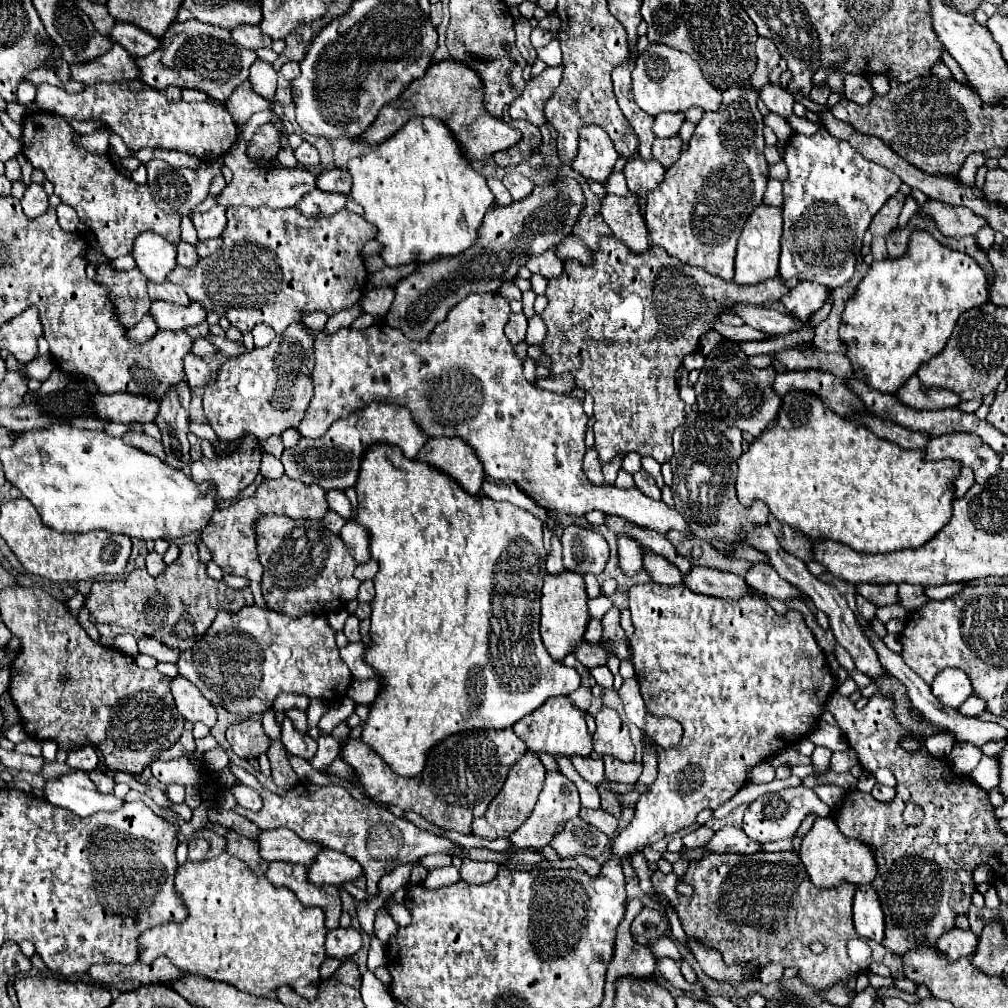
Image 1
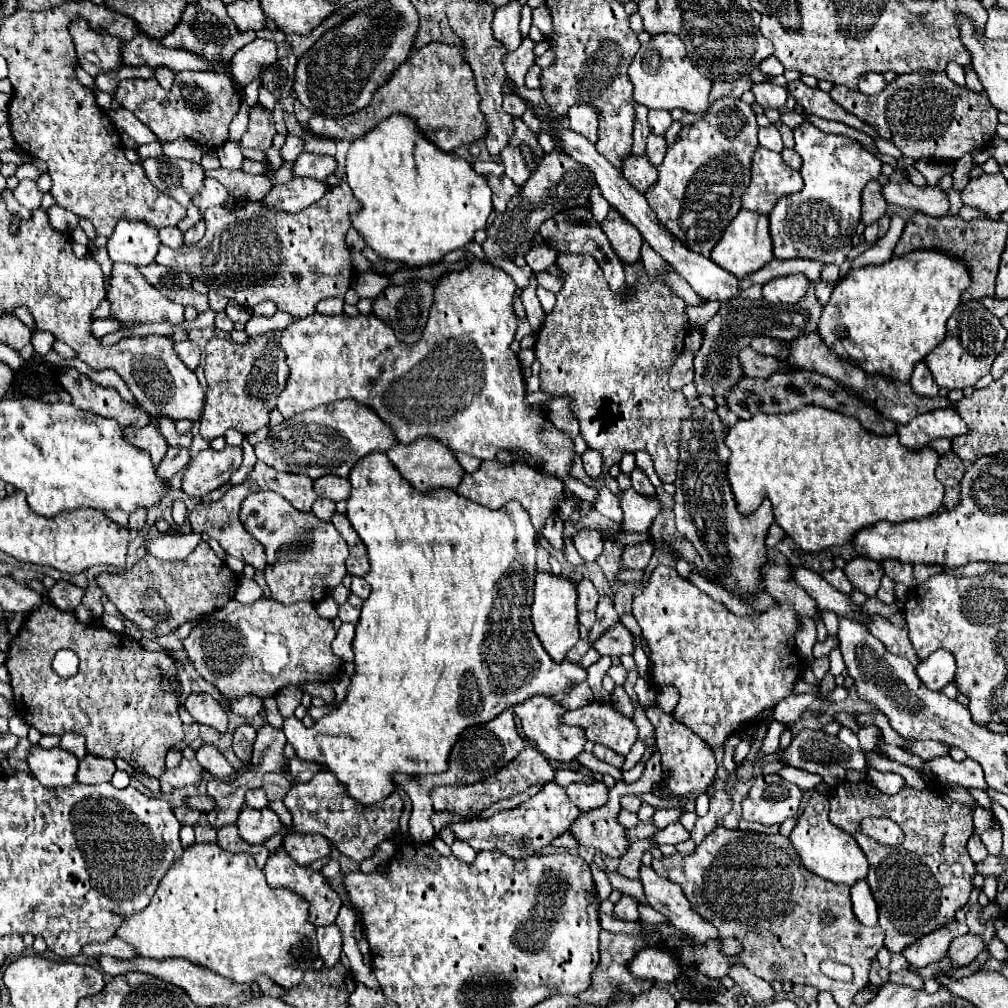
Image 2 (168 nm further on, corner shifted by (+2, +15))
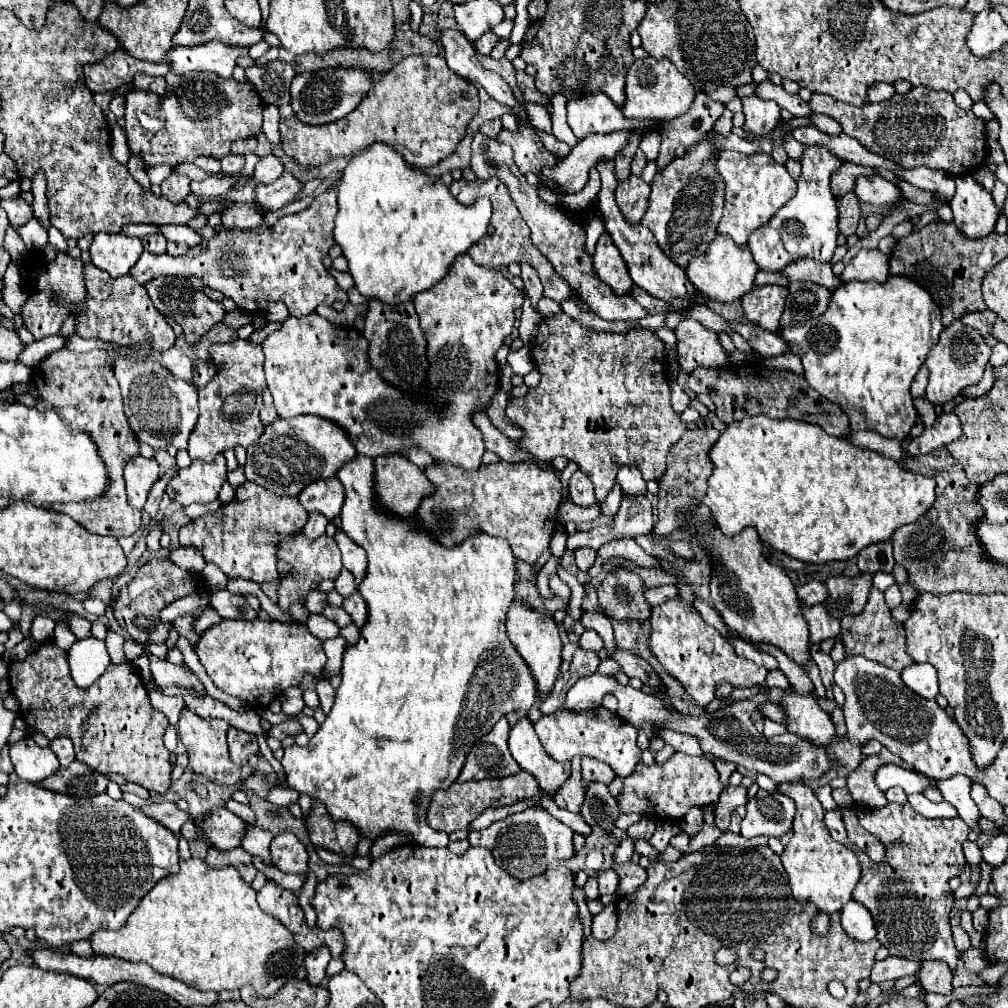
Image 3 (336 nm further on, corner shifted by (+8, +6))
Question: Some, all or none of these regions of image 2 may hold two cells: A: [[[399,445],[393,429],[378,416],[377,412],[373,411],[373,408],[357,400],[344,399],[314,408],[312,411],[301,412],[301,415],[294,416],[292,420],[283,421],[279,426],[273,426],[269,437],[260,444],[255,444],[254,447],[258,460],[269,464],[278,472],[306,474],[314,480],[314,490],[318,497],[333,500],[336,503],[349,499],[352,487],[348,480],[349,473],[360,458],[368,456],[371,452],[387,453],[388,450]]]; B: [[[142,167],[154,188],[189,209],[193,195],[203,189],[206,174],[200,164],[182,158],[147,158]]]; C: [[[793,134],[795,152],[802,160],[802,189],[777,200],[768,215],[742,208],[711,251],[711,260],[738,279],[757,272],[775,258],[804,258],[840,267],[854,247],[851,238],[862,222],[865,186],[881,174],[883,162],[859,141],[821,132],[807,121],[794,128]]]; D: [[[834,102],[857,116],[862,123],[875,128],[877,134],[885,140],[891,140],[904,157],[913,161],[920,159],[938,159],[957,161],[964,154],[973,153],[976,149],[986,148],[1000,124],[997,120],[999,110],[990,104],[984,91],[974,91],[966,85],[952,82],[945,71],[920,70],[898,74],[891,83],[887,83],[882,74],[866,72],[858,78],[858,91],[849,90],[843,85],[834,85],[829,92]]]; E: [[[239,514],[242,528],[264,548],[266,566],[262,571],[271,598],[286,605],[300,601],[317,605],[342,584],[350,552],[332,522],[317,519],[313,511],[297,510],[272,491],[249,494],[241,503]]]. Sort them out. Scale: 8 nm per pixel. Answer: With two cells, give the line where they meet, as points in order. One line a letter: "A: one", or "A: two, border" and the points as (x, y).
A: two, border (347, 478), (328, 474), (321, 475), (314, 480)
B: one
C: two, border (768, 214), (772, 254), (775, 257)
D: two, border (888, 83), (874, 94), (858, 92)
E: one

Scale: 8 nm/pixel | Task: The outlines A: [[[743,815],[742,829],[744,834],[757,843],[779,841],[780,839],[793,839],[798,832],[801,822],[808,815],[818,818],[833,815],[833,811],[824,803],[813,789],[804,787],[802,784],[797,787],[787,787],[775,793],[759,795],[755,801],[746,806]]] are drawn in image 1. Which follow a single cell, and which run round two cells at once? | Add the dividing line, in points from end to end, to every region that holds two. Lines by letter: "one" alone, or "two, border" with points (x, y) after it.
A: one

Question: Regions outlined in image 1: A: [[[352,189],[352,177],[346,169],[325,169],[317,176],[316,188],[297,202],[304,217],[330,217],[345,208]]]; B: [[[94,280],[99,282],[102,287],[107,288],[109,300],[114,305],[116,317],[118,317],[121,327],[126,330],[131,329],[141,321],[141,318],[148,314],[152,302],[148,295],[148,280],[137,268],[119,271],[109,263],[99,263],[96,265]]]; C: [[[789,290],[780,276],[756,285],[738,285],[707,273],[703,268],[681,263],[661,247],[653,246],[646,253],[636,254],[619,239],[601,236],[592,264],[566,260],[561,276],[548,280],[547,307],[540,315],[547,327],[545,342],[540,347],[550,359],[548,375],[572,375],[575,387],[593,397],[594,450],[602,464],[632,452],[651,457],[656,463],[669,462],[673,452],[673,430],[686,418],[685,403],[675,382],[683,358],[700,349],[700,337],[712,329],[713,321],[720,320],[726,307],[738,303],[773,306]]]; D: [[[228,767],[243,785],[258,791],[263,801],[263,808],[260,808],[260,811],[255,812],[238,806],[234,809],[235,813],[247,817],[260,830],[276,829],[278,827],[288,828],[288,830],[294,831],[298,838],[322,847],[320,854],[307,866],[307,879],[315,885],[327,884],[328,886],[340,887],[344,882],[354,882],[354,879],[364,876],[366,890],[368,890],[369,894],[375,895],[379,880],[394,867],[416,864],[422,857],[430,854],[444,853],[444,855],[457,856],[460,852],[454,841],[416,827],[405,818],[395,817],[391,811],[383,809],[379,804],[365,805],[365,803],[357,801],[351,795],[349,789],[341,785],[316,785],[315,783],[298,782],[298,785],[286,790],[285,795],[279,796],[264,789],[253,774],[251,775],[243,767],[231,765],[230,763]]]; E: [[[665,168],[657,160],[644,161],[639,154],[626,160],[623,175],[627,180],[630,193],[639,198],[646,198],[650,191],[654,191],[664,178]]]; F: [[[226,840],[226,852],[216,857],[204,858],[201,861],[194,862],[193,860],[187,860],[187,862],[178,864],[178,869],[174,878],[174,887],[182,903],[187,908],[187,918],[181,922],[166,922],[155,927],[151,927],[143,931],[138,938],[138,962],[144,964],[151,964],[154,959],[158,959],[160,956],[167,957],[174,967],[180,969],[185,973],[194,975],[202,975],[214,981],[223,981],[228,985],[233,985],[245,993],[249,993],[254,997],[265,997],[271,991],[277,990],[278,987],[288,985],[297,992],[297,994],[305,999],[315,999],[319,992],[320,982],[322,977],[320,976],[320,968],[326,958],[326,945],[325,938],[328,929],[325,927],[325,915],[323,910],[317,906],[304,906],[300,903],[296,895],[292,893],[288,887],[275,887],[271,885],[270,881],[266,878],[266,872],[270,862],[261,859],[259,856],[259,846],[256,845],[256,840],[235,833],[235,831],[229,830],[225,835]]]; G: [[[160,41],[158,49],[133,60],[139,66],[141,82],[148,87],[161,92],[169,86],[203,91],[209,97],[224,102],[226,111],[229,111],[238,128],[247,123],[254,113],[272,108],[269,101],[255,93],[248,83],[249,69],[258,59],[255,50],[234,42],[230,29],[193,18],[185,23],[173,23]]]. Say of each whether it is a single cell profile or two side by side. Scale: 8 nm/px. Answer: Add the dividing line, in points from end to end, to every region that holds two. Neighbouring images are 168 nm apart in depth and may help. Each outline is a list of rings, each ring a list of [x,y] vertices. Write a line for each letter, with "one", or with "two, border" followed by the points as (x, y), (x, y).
A: two, border (315, 188), (327, 192), (341, 192), (346, 196)
B: one
C: one
D: two, border (322, 848), (339, 850), (350, 856), (361, 867), (362, 875)
E: one
F: two, border (225, 852), (242, 860), (256, 874), (265, 876)
G: two, border (247, 80), (245, 79), (228, 96), (225, 102)

